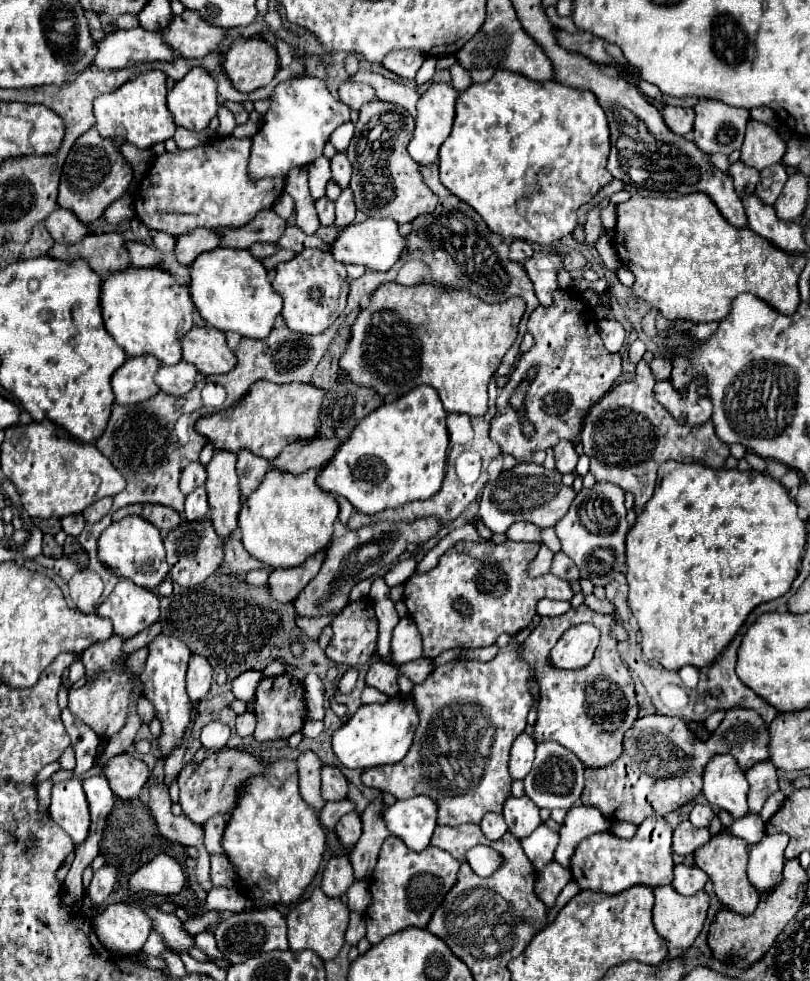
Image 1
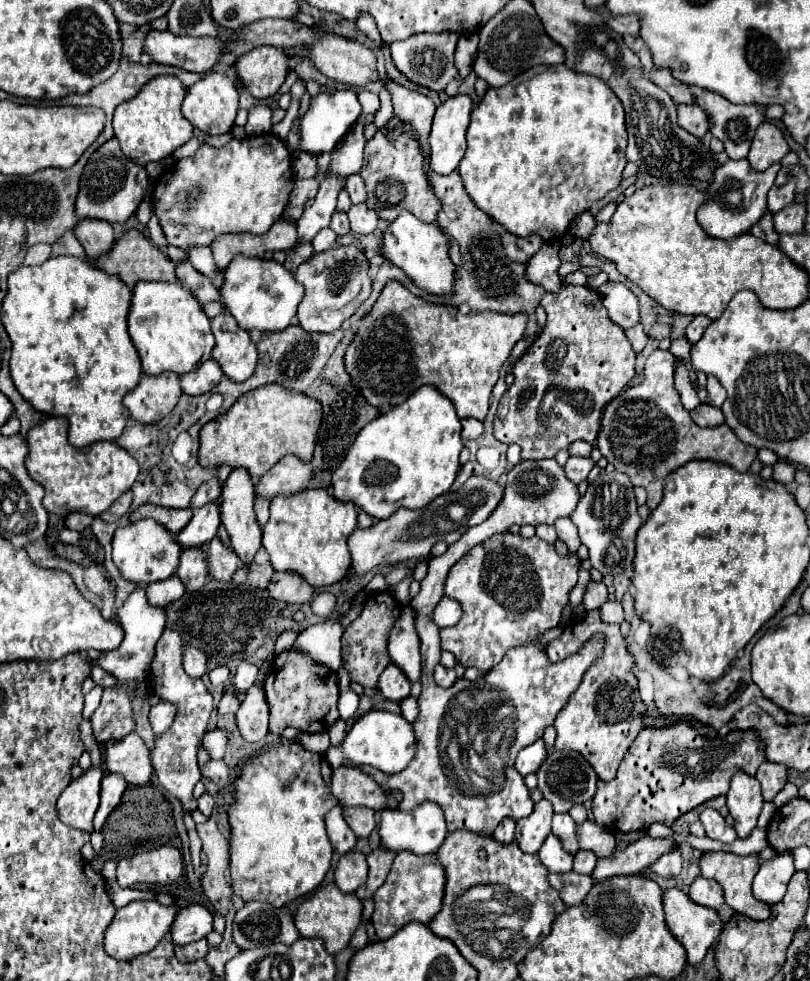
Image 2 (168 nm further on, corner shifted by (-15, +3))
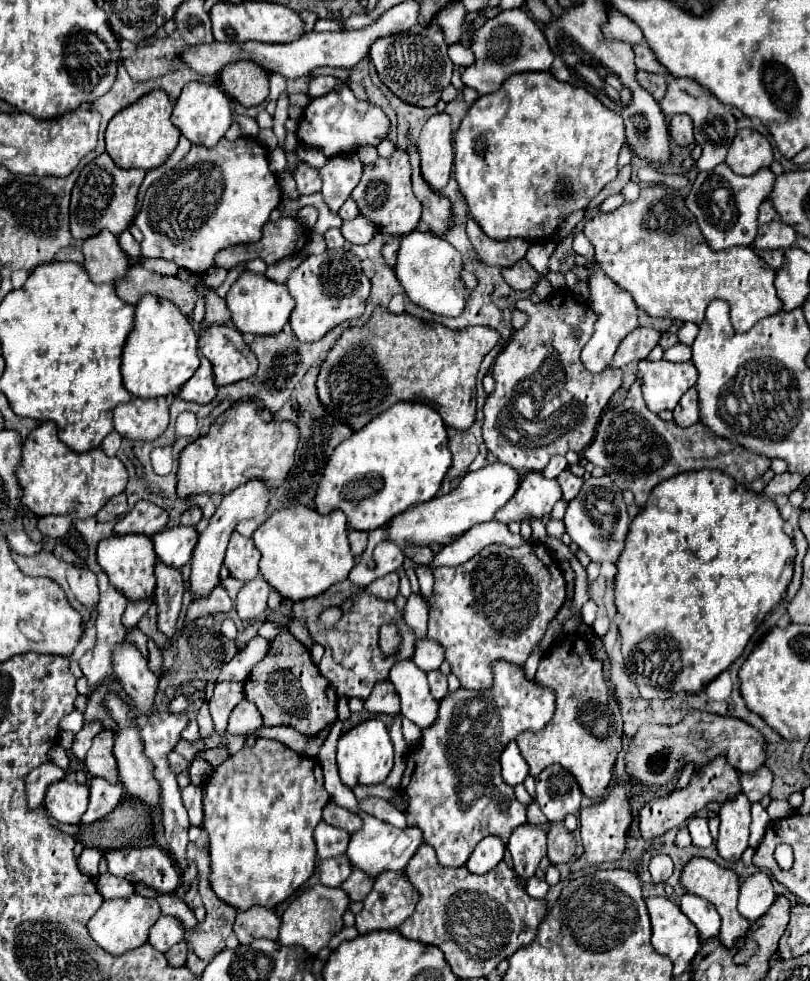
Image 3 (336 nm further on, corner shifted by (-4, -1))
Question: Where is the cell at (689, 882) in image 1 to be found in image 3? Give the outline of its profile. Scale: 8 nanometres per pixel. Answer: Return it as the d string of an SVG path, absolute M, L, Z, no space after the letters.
M687 892L687 894L683 894L679 906L681 906L681 912L697 926L701 940L709 940L719 934L721 918L719 918L717 910L713 908L713 904Z

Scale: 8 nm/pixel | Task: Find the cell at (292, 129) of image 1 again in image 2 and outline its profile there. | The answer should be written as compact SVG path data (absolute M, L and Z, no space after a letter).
M334 90L334 92L320 92L318 96L310 98L308 110L300 118L300 142L298 150L308 154L322 154L332 152L336 144L342 140L342 136L352 128L356 118L360 116L360 102L356 98L354 90Z

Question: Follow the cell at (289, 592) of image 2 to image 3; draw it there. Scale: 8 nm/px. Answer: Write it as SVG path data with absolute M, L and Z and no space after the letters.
M259 576L259 580L245 582L243 588L237 594L235 610L241 620L255 620L261 616L267 608L267 596L271 592L271 586Z

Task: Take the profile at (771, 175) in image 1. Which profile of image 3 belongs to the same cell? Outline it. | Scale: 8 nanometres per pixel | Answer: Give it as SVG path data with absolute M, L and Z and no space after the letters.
M767 200L767 202L763 202L761 206L759 206L759 224L769 224L769 222L773 222L777 218L777 214L775 214L775 210L773 210L773 206L771 206L771 202Z

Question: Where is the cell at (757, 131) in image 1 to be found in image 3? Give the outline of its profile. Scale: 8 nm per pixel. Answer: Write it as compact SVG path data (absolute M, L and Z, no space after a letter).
M739 130L729 146L725 164L741 176L749 176L773 162L773 150L767 138L751 130Z

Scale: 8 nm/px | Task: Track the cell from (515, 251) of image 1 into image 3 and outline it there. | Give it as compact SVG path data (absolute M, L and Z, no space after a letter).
M471 216L467 218L467 236L477 254L481 256L481 260L489 266L499 266L499 268L513 266L527 252L525 240L503 240L503 242L491 240L489 236L485 236L481 226Z

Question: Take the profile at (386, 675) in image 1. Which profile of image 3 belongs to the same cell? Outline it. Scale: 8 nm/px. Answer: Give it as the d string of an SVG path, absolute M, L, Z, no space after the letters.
M391 682L377 684L365 700L365 708L373 714L399 714L399 694Z

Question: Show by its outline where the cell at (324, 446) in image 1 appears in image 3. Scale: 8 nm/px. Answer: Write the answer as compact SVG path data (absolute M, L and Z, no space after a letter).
M249 480L247 484L239 486L237 490L233 490L231 494L223 496L217 512L209 518L209 526L199 534L197 546L193 548L193 556L191 556L191 576L189 576L189 590L193 600L199 600L203 596L209 596L213 592L213 588L219 584L219 570L223 566L223 558L225 558L225 548L229 542L229 536L233 534L235 526L241 520L247 518L257 518L263 520L265 518L265 510L267 510L267 502L271 498L271 490L265 488L265 484Z

